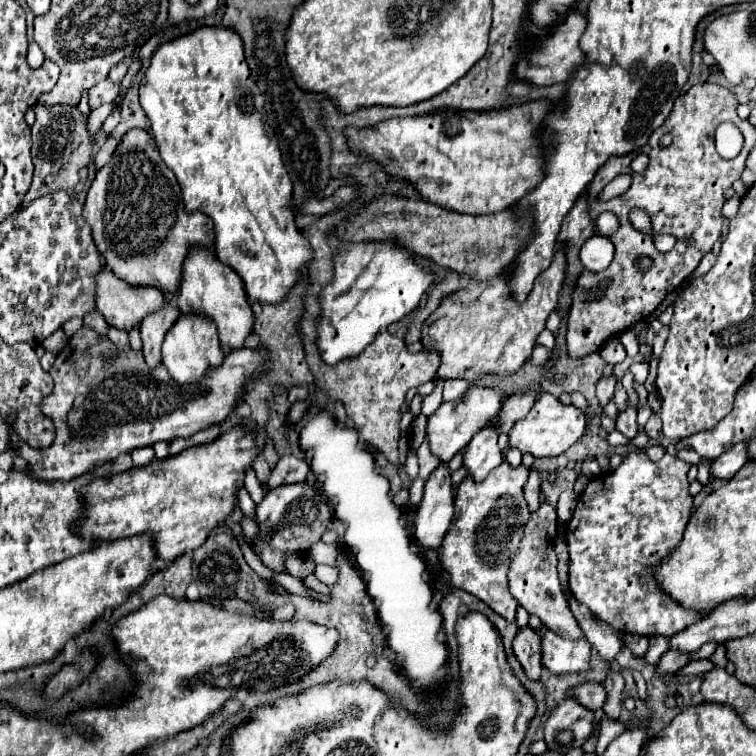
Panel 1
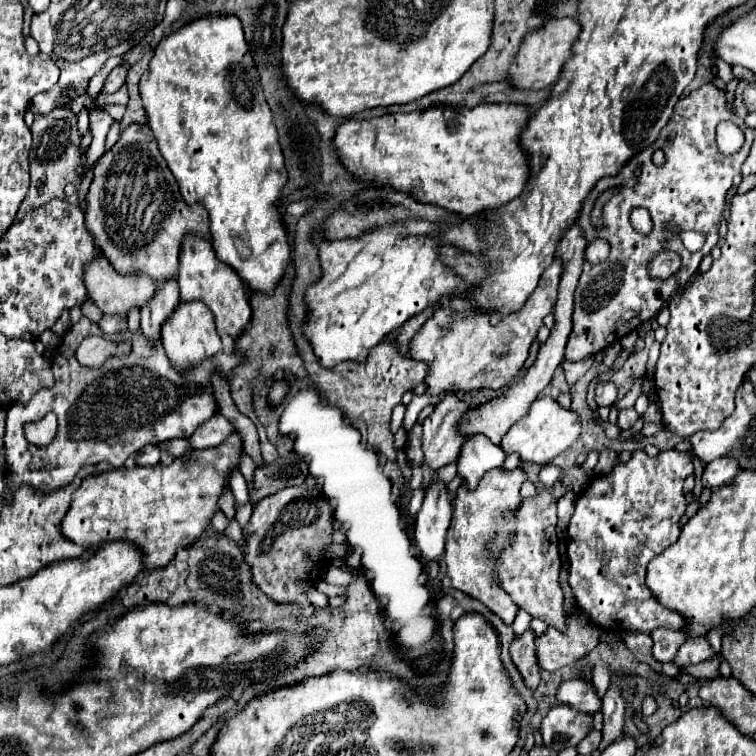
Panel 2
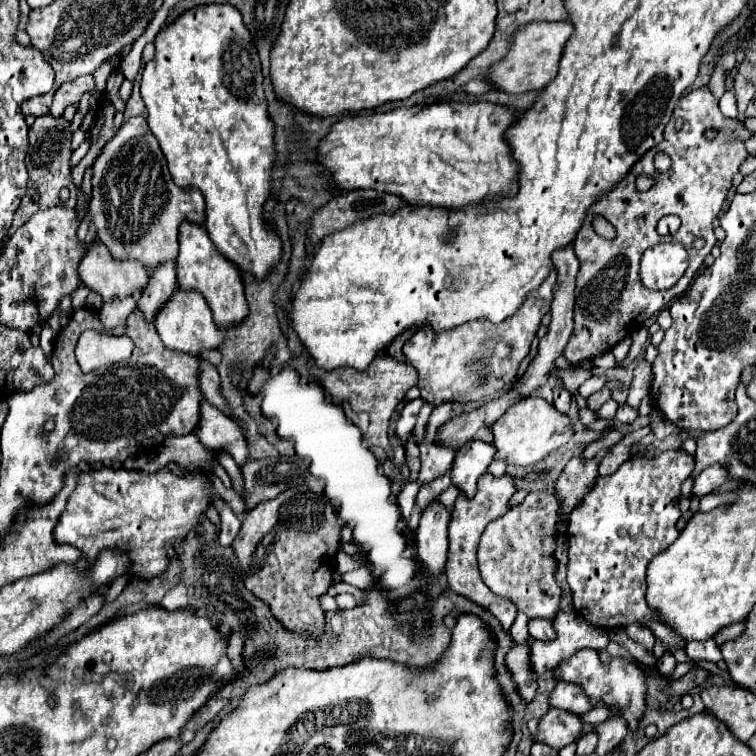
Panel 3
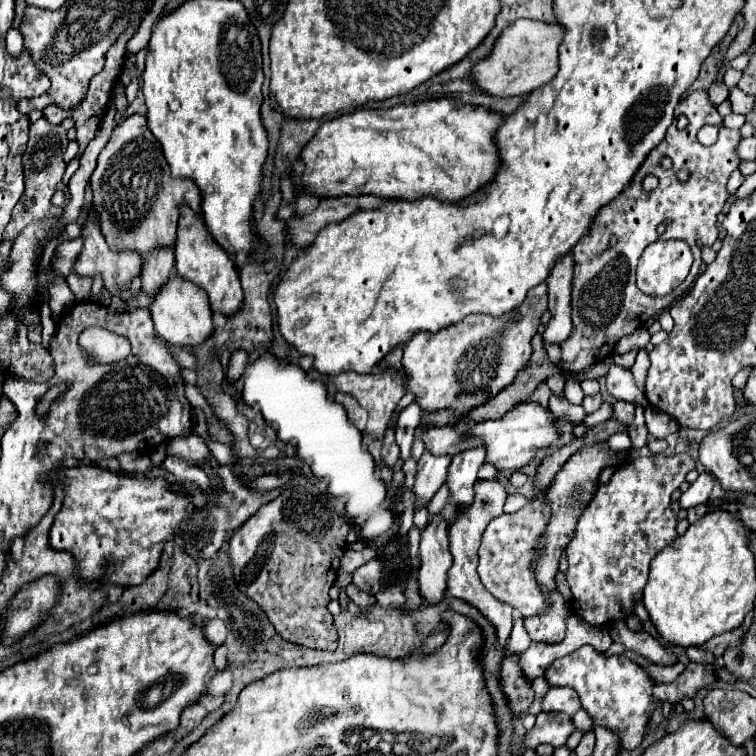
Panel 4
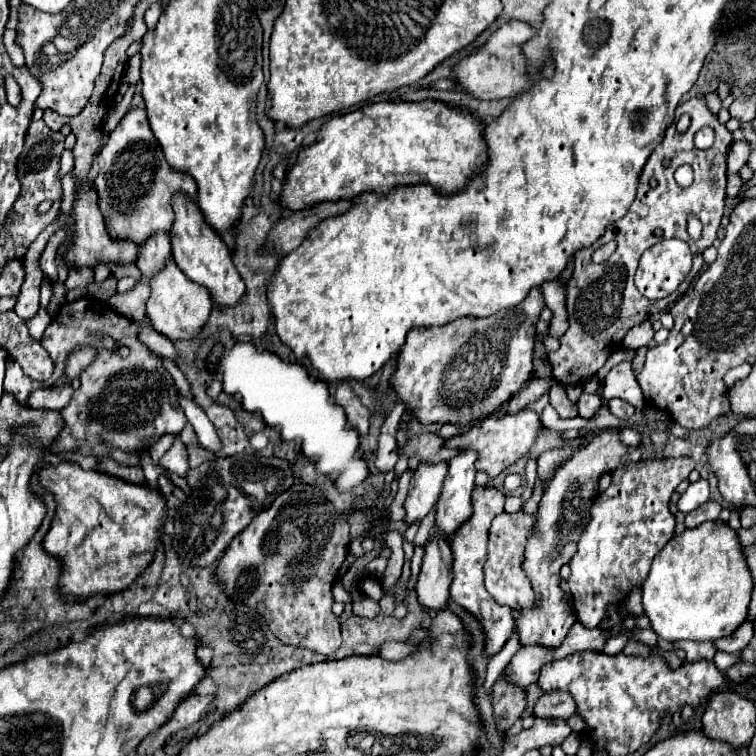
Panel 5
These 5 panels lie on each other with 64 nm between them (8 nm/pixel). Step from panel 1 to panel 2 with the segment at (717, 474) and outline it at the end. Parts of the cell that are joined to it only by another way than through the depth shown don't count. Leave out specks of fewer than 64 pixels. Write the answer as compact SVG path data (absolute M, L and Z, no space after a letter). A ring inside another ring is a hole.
M720 456L720 458L712 460L704 468L702 484L710 486L710 488L720 488L726 482L730 482L736 476L738 470L740 470L740 464L738 464L736 458L732 458L732 456Z

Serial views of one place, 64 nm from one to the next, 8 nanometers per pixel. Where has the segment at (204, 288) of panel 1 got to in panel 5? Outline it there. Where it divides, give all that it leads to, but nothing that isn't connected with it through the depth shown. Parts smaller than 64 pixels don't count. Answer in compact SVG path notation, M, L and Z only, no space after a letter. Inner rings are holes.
M176 194L176 198L172 200L172 208L176 212L176 220L174 220L174 228L170 232L170 244L172 244L172 258L174 258L176 266L192 282L208 288L208 292L218 308L236 306L236 302L244 296L244 282L242 282L236 266L232 264L228 246L206 224L206 220L194 200L188 200L184 194Z

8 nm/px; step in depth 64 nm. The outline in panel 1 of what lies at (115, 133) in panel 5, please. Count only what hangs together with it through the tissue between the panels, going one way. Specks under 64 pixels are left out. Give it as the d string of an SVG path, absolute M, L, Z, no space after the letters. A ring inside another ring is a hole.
M130 130L124 140L118 144L112 160L98 170L86 198L86 218L92 228L94 242L100 254L106 260L106 266L130 286L154 286L164 294L178 296L182 284L182 264L188 256L188 250L194 246L214 248L214 226L208 216L202 212L188 214L182 204L180 186L172 170L164 164L158 154L156 142L146 130Z

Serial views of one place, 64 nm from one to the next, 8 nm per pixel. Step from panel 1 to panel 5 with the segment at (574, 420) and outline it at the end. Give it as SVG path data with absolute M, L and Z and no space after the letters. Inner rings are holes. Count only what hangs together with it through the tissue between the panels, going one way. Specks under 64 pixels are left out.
M522 408L516 414L506 414L504 418L488 418L478 426L472 426L466 434L452 436L446 444L450 448L464 448L464 450L476 450L478 452L478 462L476 468L488 472L490 478L496 478L500 472L510 468L516 460L524 458L530 448L536 444L536 438L544 430L540 416L532 408Z

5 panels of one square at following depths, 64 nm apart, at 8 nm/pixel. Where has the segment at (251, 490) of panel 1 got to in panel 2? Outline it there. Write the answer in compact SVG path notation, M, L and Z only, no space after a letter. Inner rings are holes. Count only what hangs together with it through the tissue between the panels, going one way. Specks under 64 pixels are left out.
M244 452L244 454L242 454L242 460L240 460L240 472L242 472L242 476L246 478L246 482L248 482L248 484L252 482L254 470L256 470L256 464L254 464L254 462L252 462L252 458Z

